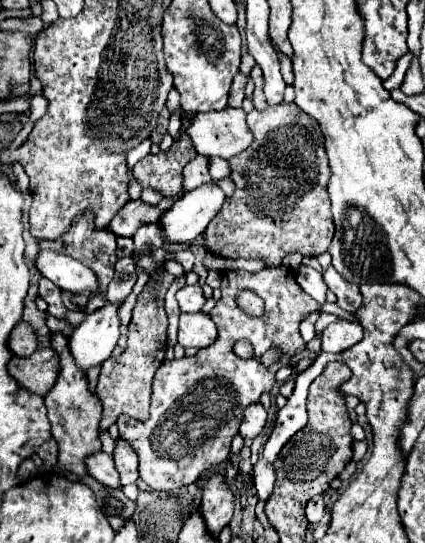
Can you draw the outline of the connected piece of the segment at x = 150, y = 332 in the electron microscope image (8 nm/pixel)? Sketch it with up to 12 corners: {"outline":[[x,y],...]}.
{"outline":[[176,277],[146,285],[128,345],[102,363],[100,433],[118,415],[148,419],[166,349],[164,295]]}

